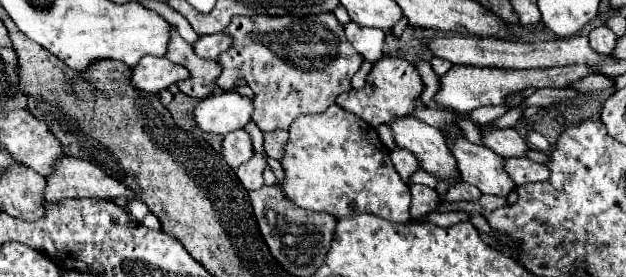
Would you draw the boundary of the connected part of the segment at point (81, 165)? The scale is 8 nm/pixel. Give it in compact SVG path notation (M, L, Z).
M60 157L54 161L54 171L46 177L46 187L44 187L44 199L46 201L60 201L60 199L82 199L82 197L92 197L92 199L112 199L124 195L134 197L126 185L120 181L108 177L92 165L90 161L84 159L74 159L74 157Z

